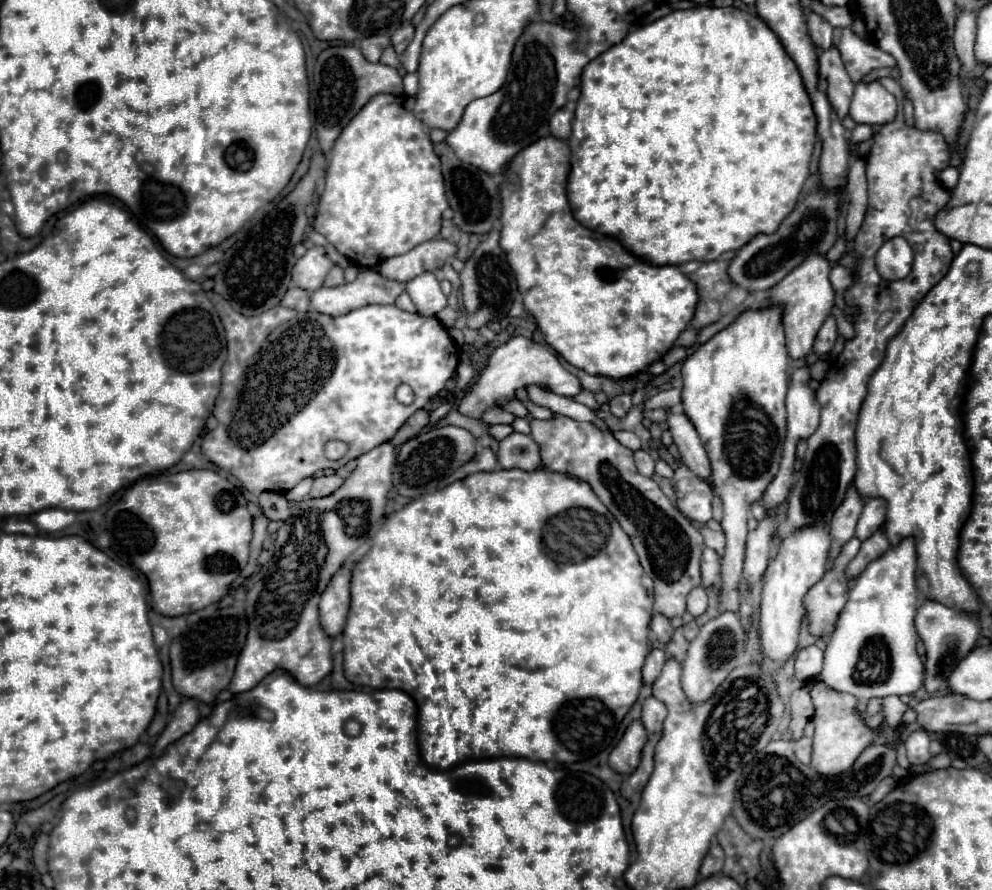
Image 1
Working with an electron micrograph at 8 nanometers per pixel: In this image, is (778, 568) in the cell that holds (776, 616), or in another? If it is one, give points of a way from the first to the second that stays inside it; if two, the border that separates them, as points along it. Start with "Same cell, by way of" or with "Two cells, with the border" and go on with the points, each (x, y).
Same cell, by way of (779, 593)

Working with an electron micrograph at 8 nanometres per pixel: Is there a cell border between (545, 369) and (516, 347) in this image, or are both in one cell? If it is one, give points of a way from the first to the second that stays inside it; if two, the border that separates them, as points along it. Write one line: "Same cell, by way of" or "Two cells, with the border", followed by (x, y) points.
Same cell, by way of (530, 357)

